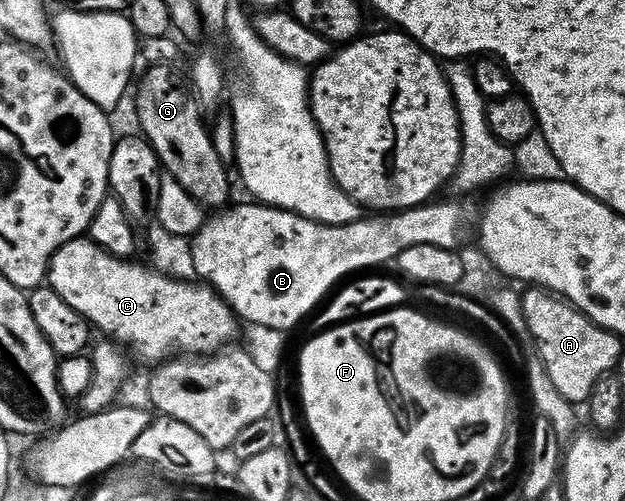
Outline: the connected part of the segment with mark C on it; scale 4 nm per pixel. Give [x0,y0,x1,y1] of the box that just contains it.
[46,235,236,363]

